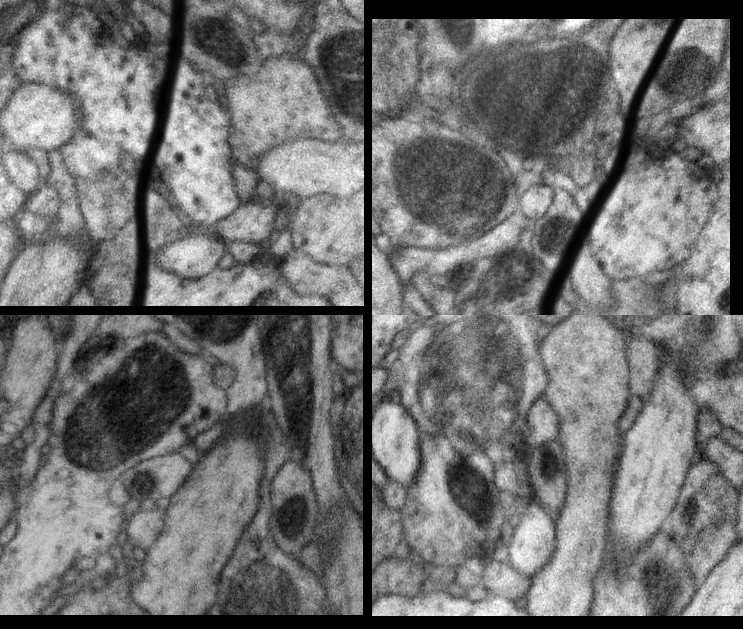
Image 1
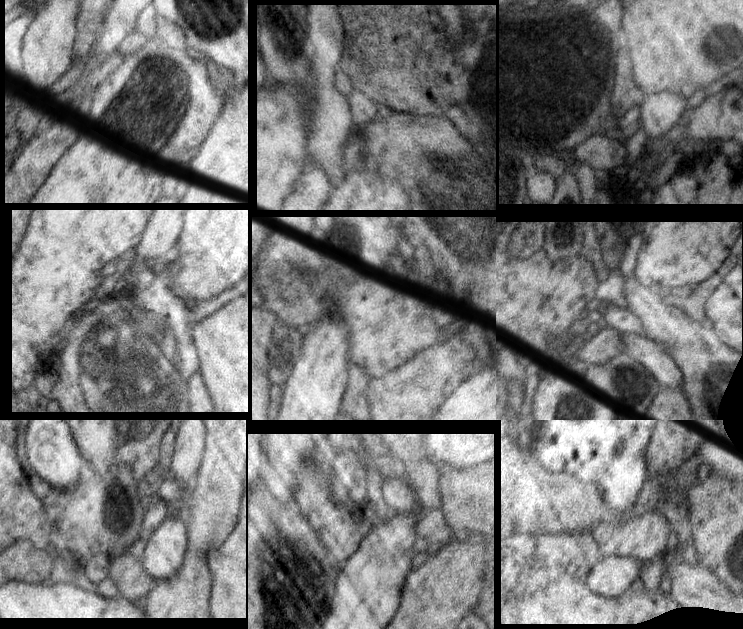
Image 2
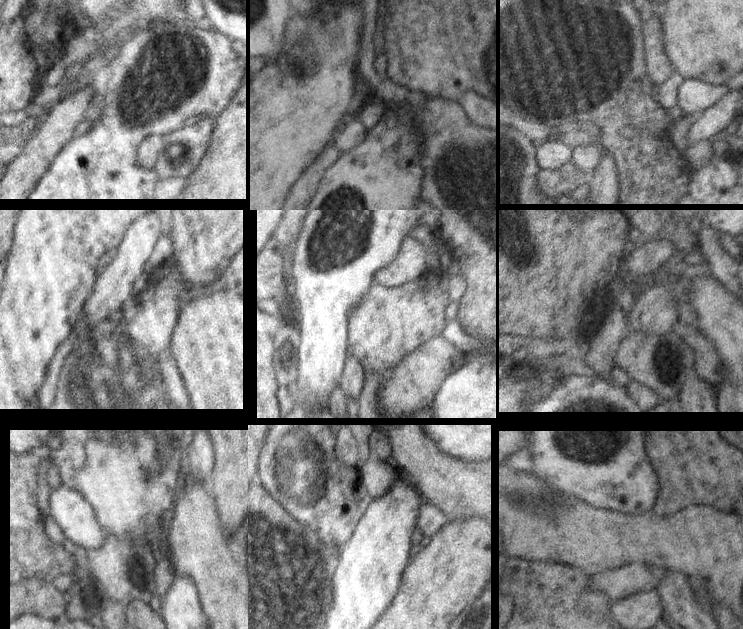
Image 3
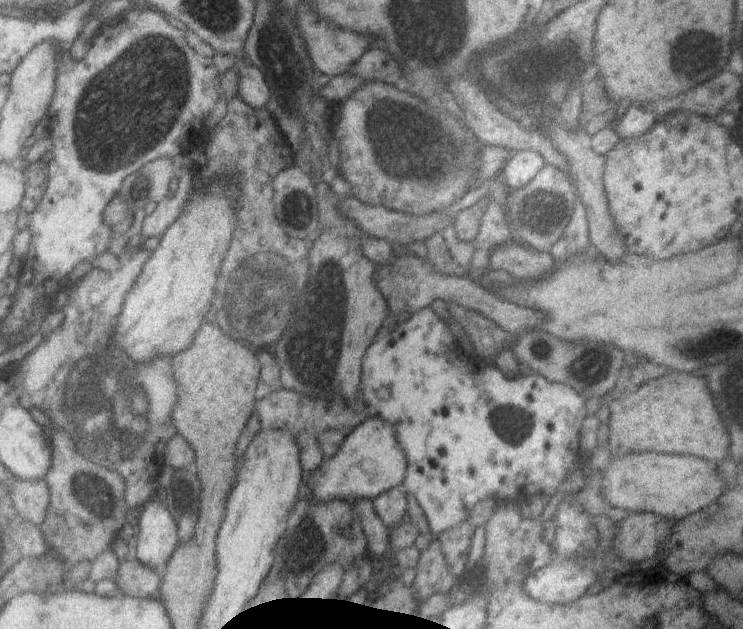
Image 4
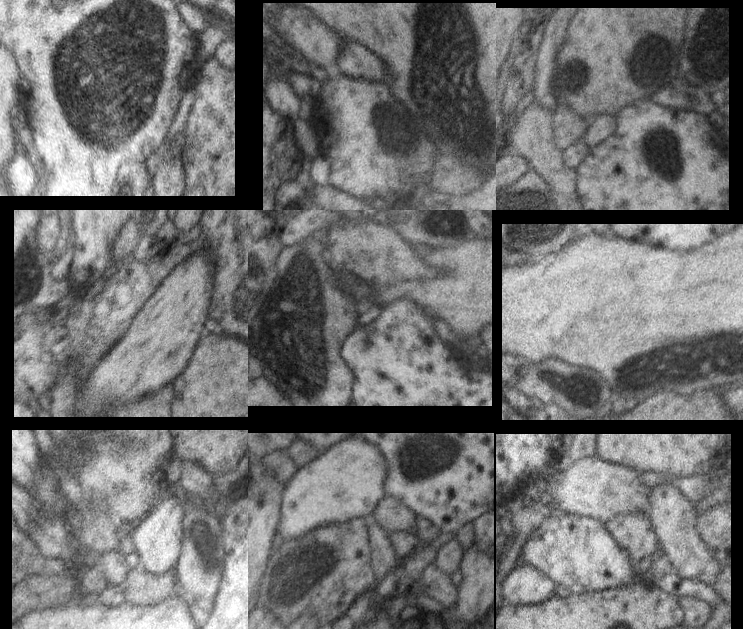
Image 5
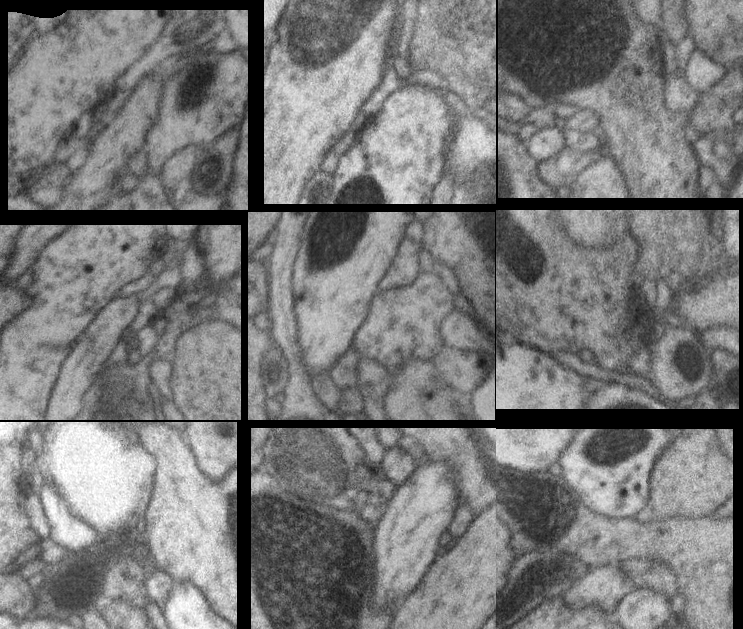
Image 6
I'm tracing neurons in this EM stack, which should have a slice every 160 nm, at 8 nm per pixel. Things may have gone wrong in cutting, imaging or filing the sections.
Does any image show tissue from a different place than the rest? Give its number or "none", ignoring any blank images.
none

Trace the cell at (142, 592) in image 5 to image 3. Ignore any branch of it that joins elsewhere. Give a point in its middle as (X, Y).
(151, 626)

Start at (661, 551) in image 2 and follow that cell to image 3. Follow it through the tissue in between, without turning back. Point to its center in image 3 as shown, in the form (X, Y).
(617, 584)

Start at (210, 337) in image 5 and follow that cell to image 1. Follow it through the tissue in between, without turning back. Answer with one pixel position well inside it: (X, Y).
(585, 358)

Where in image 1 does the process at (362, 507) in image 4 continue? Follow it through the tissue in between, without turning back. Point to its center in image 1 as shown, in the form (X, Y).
(740, 472)

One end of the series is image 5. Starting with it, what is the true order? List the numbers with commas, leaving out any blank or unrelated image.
5, 4, 1, 2, 3, 6

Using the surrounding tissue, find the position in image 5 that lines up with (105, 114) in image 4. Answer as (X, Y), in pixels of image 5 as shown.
(91, 80)

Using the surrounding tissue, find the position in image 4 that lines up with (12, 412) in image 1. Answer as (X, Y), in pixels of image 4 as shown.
(32, 101)

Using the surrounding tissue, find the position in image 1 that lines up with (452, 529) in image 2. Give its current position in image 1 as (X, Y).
(82, 196)

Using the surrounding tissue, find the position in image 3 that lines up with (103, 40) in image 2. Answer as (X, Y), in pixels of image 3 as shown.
(101, 5)

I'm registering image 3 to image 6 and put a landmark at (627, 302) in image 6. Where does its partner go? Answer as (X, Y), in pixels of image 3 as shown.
(633, 293)

